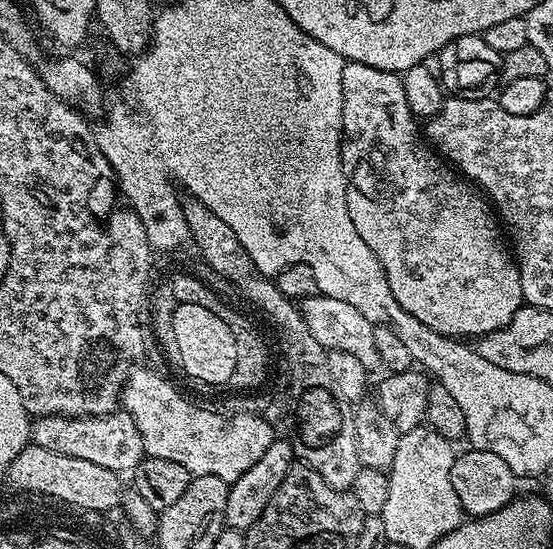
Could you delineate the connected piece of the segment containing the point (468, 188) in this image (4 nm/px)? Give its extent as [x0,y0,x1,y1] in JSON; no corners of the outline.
[341,62,523,338]

